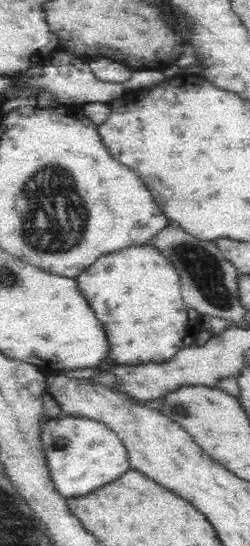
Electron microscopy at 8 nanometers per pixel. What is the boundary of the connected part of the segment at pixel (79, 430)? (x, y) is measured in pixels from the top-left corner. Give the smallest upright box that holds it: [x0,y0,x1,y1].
[40,417,130,498]

